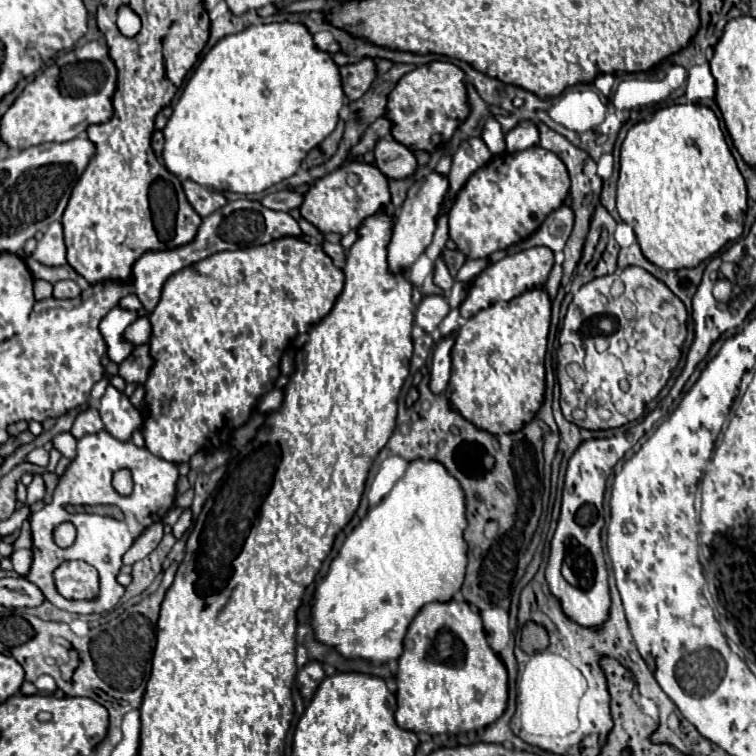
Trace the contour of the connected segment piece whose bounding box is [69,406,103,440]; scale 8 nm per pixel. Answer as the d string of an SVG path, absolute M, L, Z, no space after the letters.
M89 406L85 412L81 412L77 416L77 420L75 420L75 424L73 424L73 428L69 432L79 440L81 436L95 434L99 430L103 430L103 422L99 418L99 412L97 412L95 406Z

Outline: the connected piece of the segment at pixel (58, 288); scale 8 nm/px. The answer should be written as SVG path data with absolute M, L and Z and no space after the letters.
M59 280L55 284L55 290L53 290L53 296L63 300L63 298L77 298L81 294L81 288L73 282L73 280Z

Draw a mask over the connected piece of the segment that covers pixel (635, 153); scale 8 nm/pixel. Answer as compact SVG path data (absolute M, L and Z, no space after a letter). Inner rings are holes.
M677 104L677 106L667 106L661 108L653 114L653 118L649 122L639 122L635 124L629 132L627 138L621 146L621 170L619 170L619 184L617 184L617 210L625 224L629 224L639 240L639 246L645 254L645 258L649 262L653 262L655 266L663 268L663 270L679 270L679 268L695 268L699 262L711 258L713 254L717 254L727 242L737 240L743 234L743 218L745 218L745 210L747 210L747 188L745 188L745 180L735 164L735 158L725 142L725 136L721 132L719 120L713 114L711 108L701 106L701 104ZM725 214L731 216L731 220L725 220Z

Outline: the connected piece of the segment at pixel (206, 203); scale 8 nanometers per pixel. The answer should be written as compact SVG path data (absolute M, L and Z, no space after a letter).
M185 180L183 190L187 194L187 200L191 202L191 206L197 210L197 214L201 218L213 214L217 208L223 208L227 204L227 198L221 192L209 190L205 186L199 186L193 180Z

